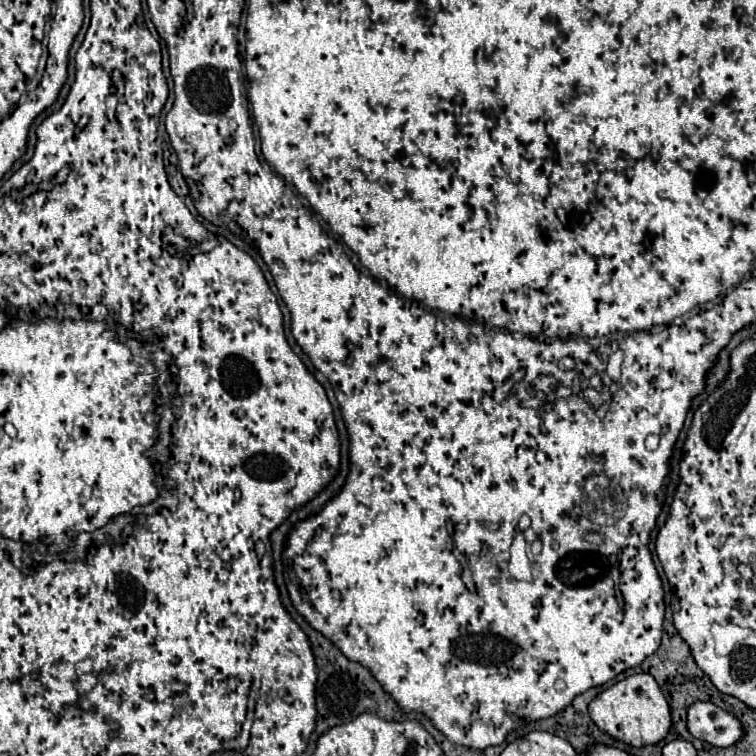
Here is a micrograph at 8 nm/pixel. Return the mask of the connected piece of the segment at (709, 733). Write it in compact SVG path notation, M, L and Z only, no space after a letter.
M694 702L688 708L688 732L716 748L730 748L744 738L740 720L712 702Z

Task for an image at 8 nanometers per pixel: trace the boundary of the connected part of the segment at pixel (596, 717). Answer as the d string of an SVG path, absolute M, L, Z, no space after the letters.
M632 674L620 682L616 682L614 686L606 688L602 694L598 694L590 706L588 706L590 718L592 722L606 732L608 736L630 744L634 748L644 748L644 746L652 746L658 744L660 740L664 740L670 732L672 726L672 714L670 714L670 706L662 694L662 690L658 688L656 680L650 674Z

